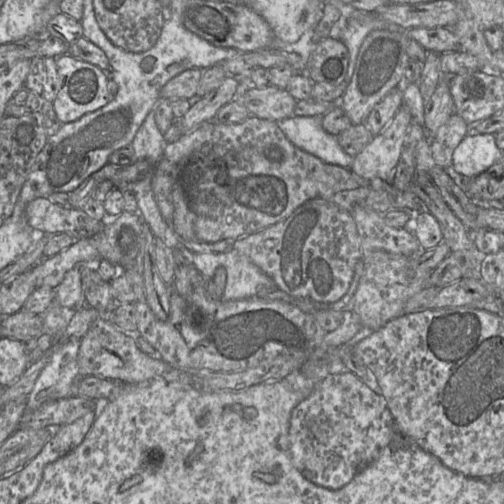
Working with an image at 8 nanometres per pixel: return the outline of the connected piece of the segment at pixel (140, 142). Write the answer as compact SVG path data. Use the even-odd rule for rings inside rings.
M151 111L139 127L130 145L135 161L145 160L155 164L161 159L165 145L164 134L159 131L154 113Z

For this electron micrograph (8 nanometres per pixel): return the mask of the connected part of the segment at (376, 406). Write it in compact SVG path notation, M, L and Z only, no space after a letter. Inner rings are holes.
M346 370L325 377L313 392L293 409L289 428L290 451L293 463L309 481L329 489L339 489L376 460L397 432L384 397L369 388L354 373Z

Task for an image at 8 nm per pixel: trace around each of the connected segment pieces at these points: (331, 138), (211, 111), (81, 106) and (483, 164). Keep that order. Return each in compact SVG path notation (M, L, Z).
M293 115L276 123L296 147L324 162L351 168L354 156L341 148L338 135L330 134L323 129L320 116Z
M227 75L216 89L193 100L189 110L180 118L182 121L181 135L203 122L212 121L222 106L233 101L239 84L235 77Z
M69 54L56 58L56 66L61 88L52 105L62 124L76 121L83 115L105 106L113 99L114 95L108 88L105 73L99 67Z
M467 134L455 148L451 168L464 178L474 178L503 157L496 145L495 134Z

